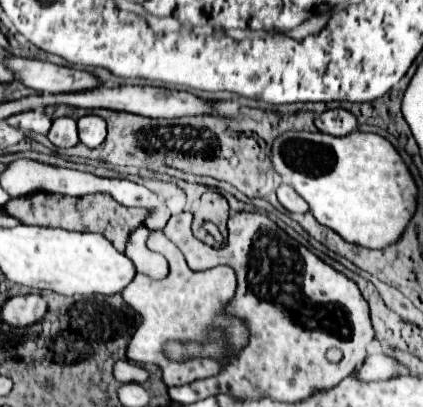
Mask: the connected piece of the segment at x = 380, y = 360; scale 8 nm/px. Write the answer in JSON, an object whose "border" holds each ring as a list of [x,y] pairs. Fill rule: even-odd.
{"border":[[[371,354],[365,358],[359,370],[355,370],[355,378],[361,382],[375,382],[375,380],[389,380],[403,374],[399,362],[385,354]]]}

